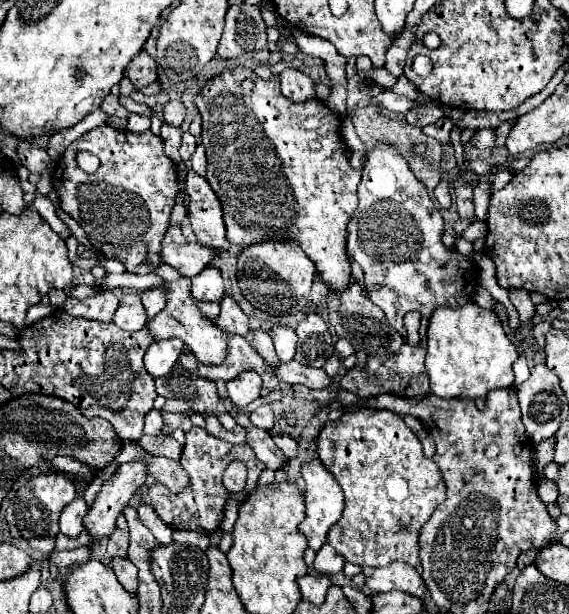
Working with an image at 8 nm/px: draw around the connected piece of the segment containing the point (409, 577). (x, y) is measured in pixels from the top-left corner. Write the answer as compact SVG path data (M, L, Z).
M394 561L388 567L362 567L366 583L362 587L364 595L402 591L414 597L426 595L426 583L418 575L418 571L402 561Z

